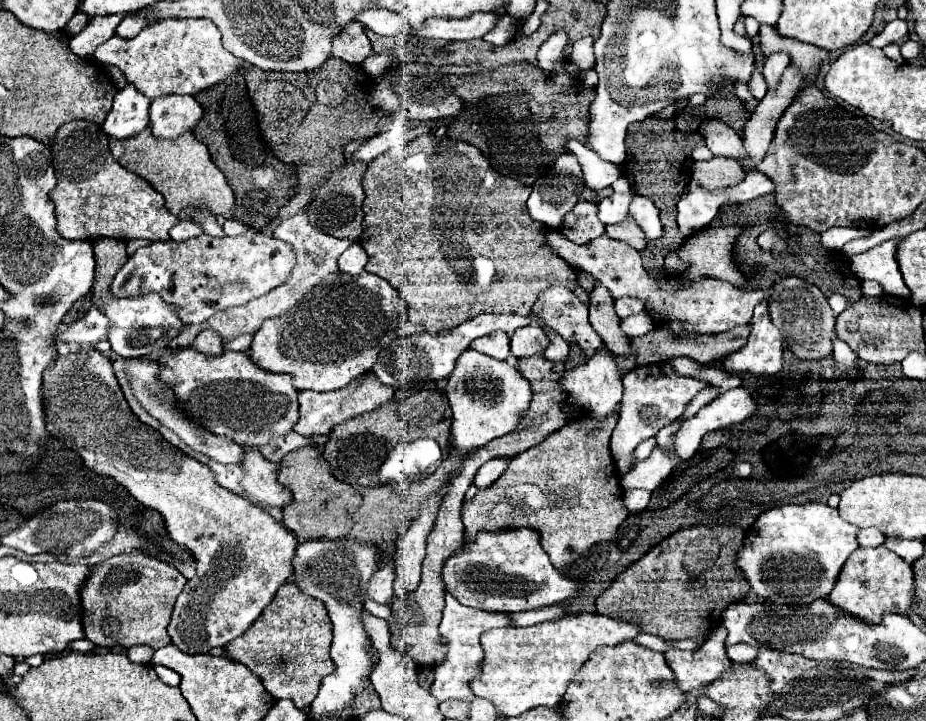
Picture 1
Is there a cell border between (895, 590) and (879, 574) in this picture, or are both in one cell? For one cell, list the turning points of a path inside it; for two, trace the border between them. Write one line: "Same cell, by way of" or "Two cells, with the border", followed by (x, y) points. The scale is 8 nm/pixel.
Same cell, by way of (889, 574)

